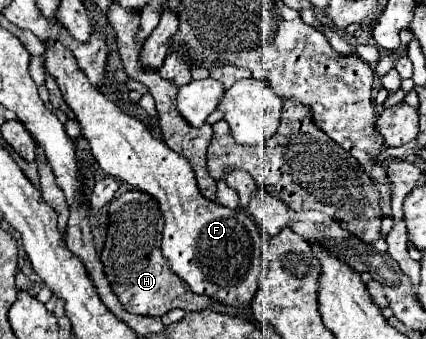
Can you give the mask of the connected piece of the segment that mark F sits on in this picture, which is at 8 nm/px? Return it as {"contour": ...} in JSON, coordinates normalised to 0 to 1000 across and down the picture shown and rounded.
{"contour":[[[141,127],[108,133],[103,198],[131,233],[150,298],[174,327],[235,499],[249,516],[286,528],[315,558],[343,563],[371,587],[390,652],[380,746],[394,764],[399,794],[418,805],[455,864],[488,870],[549,906],[582,900],[606,853],[606,817],[615,805],[610,788],[620,788],[620,693],[596,646],[563,617],[521,611],[479,587],[437,469],[394,440],[385,416],[357,404],[324,351],[286,333],[258,292],[216,257],[160,139]]]}

